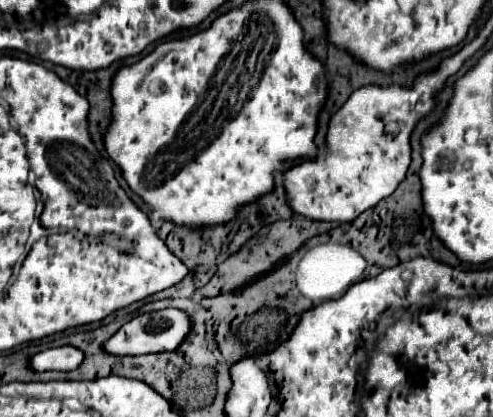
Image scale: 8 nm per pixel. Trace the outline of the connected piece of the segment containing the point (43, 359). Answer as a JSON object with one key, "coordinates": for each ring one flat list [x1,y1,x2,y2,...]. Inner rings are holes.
{"coordinates":[[60,346,60,348,50,348,34,354,28,360,28,368,34,372,46,372,46,370,60,370,60,372,70,372,80,366,84,360,84,354,78,348,72,346]]}

